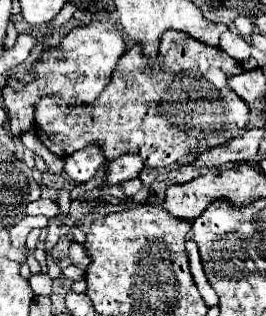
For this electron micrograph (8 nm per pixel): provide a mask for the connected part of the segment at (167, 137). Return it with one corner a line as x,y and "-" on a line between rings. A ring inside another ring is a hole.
168,30
160,38
162,62
146,66
142,50
132,46
118,62
114,76
106,90
88,106
66,106
52,98
42,98
36,104
36,132
40,130
42,144
56,156
68,156
78,148
84,148
90,142
100,142
106,160
114,160
124,154
138,154
144,160
146,168
168,168
178,160
194,158
208,152
210,148
222,146
232,138
244,132
244,126
250,120
250,110
242,98
238,98
228,88
228,78
244,72
242,64
230,58
220,48
210,48
184,32
-
170,92
184,92
184,98
172,100

